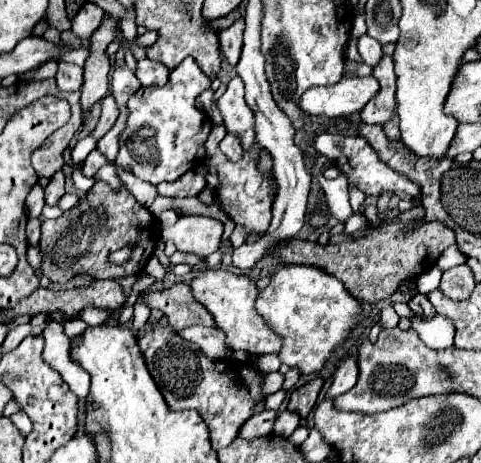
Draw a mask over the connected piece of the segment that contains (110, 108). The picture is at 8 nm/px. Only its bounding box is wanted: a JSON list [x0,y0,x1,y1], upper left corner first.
[93,94,119,138]

